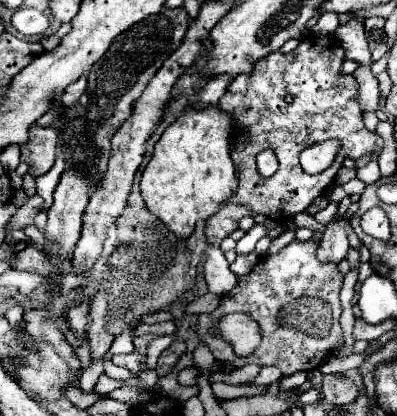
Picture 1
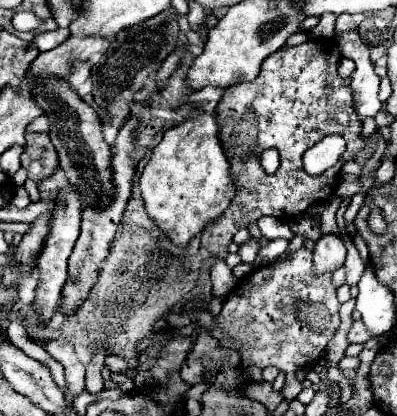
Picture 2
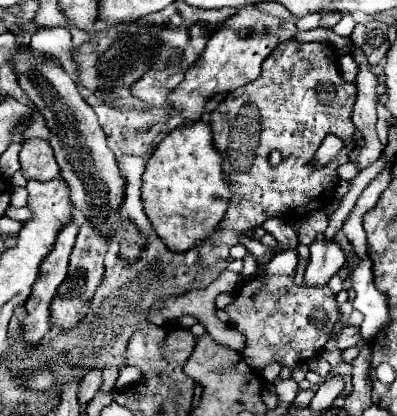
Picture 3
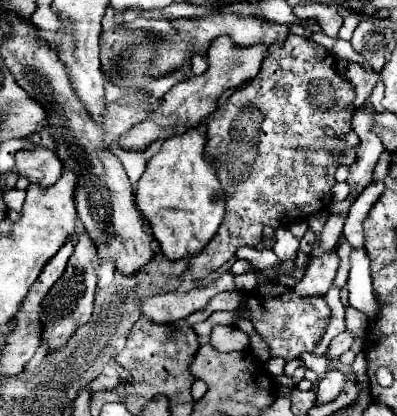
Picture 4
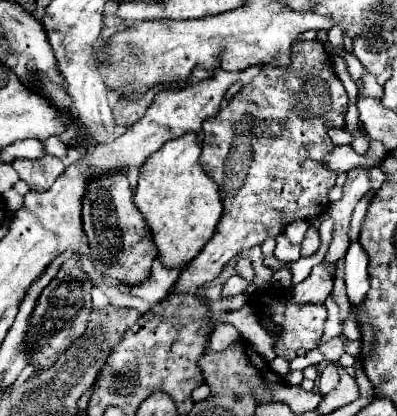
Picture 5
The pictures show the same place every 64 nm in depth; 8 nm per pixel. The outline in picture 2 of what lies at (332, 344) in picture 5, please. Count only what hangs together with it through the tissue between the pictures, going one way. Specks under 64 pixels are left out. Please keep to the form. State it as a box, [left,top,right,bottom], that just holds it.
[348,320,374,344]

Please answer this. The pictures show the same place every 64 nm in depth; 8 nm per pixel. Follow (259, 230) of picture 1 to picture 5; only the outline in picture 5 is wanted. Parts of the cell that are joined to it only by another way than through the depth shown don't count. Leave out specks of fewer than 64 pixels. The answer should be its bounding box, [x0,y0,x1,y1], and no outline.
[222,276,250,296]

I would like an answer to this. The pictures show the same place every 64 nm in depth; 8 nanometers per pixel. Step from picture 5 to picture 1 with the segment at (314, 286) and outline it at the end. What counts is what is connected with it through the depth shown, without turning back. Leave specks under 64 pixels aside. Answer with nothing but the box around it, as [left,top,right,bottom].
[320,216,348,264]

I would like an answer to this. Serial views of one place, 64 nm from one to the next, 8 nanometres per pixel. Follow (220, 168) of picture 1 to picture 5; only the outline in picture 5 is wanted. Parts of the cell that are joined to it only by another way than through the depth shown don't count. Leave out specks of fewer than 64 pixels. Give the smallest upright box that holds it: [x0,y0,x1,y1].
[134,132,222,268]

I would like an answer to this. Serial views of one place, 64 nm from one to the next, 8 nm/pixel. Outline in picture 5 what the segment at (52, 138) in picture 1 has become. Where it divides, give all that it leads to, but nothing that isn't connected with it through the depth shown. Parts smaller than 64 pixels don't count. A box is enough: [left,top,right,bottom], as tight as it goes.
[12,156,64,190]

